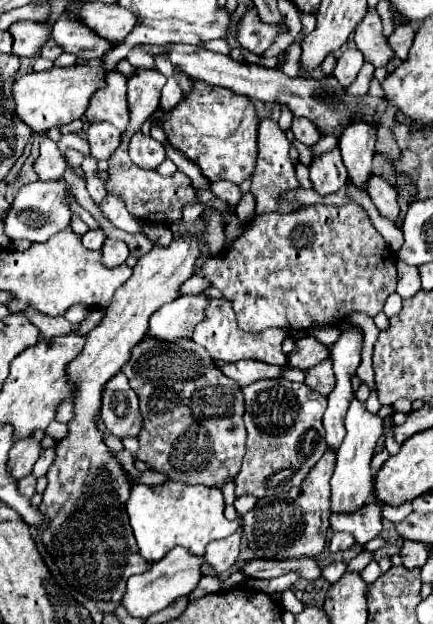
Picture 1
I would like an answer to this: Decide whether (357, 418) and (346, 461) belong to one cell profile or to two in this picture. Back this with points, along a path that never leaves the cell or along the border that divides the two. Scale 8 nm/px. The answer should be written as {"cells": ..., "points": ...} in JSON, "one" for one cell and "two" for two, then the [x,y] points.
{"cells":"one","points":[[352,439]]}

